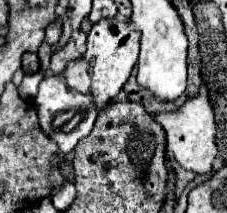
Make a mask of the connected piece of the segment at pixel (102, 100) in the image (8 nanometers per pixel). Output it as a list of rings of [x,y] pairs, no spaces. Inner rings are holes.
[[[117,16],[111,20],[99,20],[87,36],[87,52],[83,58],[69,62],[63,76],[67,78],[69,88],[79,90],[83,94],[91,94],[95,106],[105,108],[129,80],[133,66],[139,56],[139,32],[135,32],[127,20],[119,20]]]

